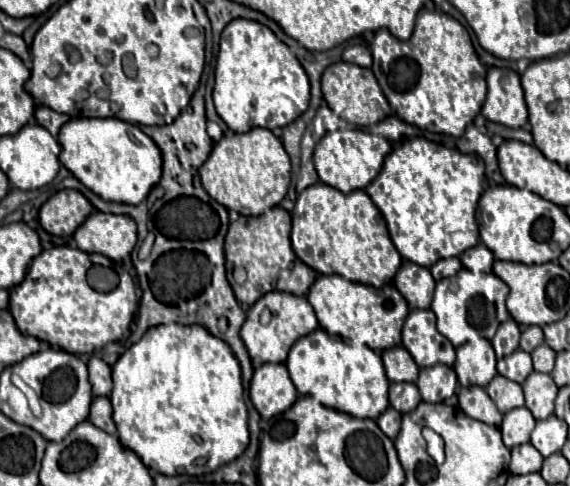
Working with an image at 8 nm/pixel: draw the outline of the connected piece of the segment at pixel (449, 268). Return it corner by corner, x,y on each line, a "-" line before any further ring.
453,256
453,258
443,258
443,260
435,262
429,270
431,270
431,274
433,274
433,278
435,278
435,280
441,280
441,278
453,276
453,274
455,274
455,272
459,272
461,268
463,268
461,260

